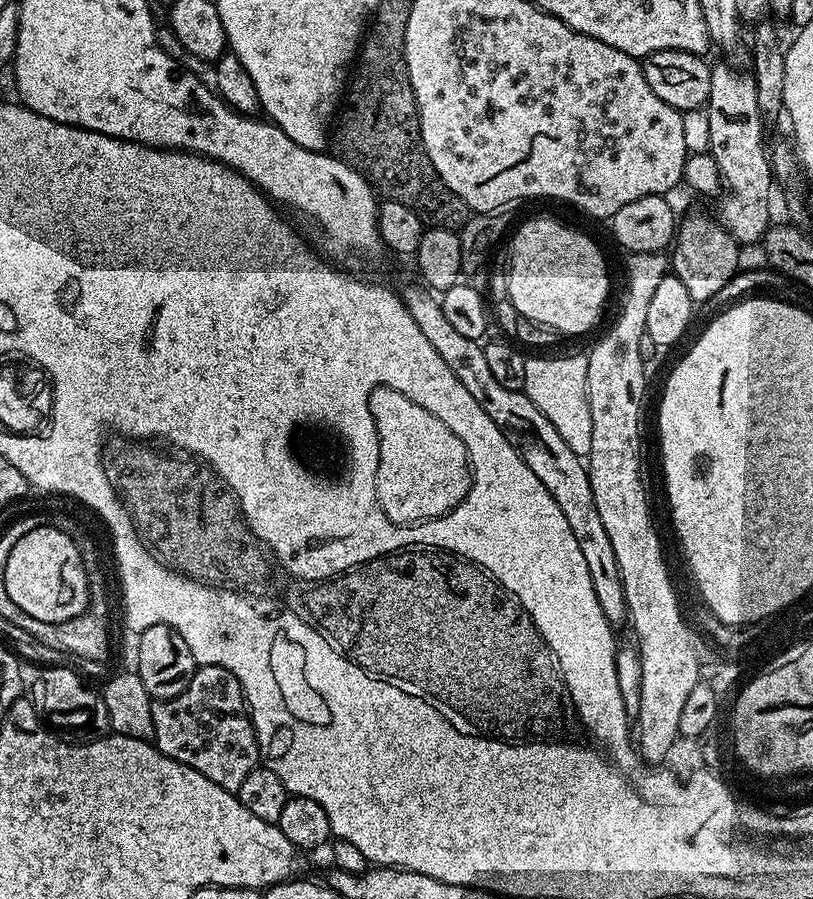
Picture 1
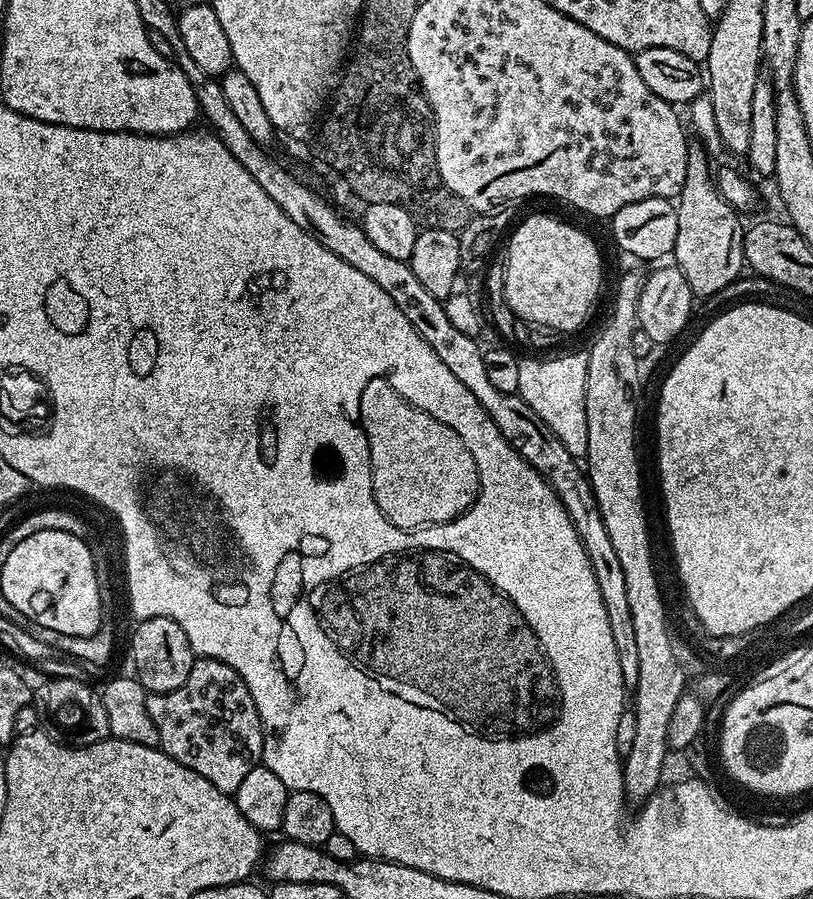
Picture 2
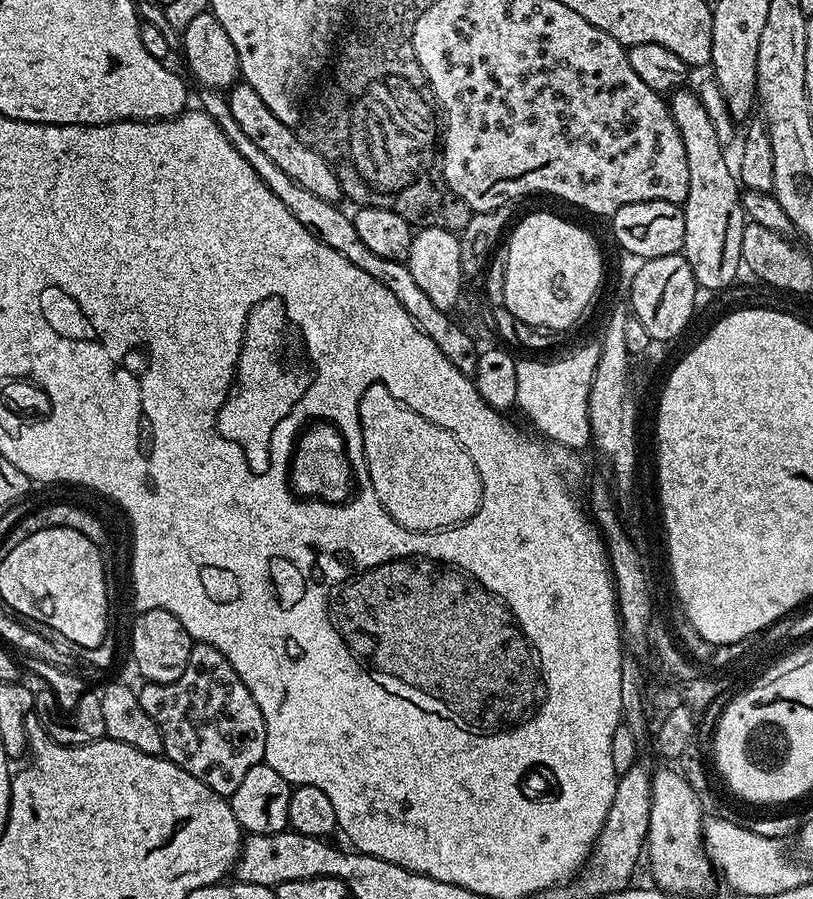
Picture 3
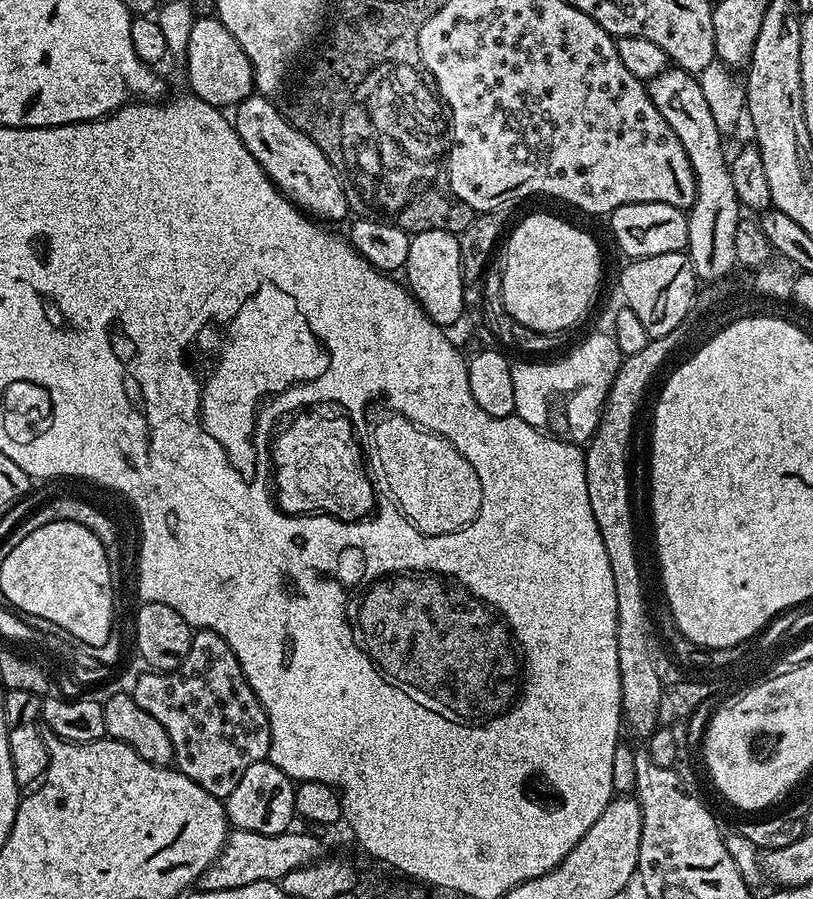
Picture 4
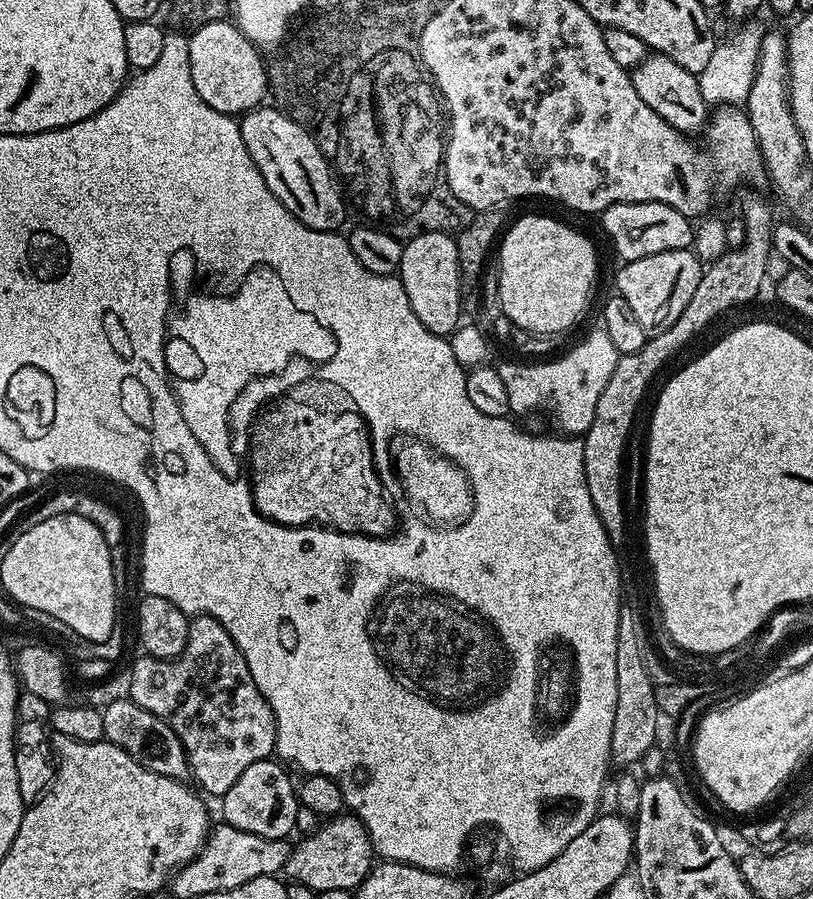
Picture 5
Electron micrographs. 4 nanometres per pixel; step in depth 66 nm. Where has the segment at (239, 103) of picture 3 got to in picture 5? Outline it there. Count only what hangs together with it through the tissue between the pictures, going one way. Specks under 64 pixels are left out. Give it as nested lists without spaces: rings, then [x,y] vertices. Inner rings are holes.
[[[261,106],[245,112],[238,123],[242,142],[246,142],[246,150],[250,150],[258,174],[266,178],[270,194],[274,194],[298,222],[314,230],[335,232],[343,229],[345,197],[334,179],[328,159],[322,155],[311,134],[275,106]]]

